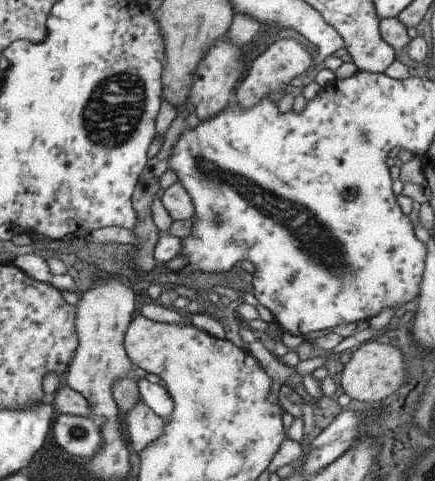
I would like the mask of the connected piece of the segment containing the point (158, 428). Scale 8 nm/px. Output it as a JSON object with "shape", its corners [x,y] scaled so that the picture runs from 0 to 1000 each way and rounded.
{"shape":[[[324,832],[280,865],[280,873],[290,879],[290,894],[294,894],[287,909],[299,919],[299,931],[313,940],[331,936],[379,900],[377,873]]]}

